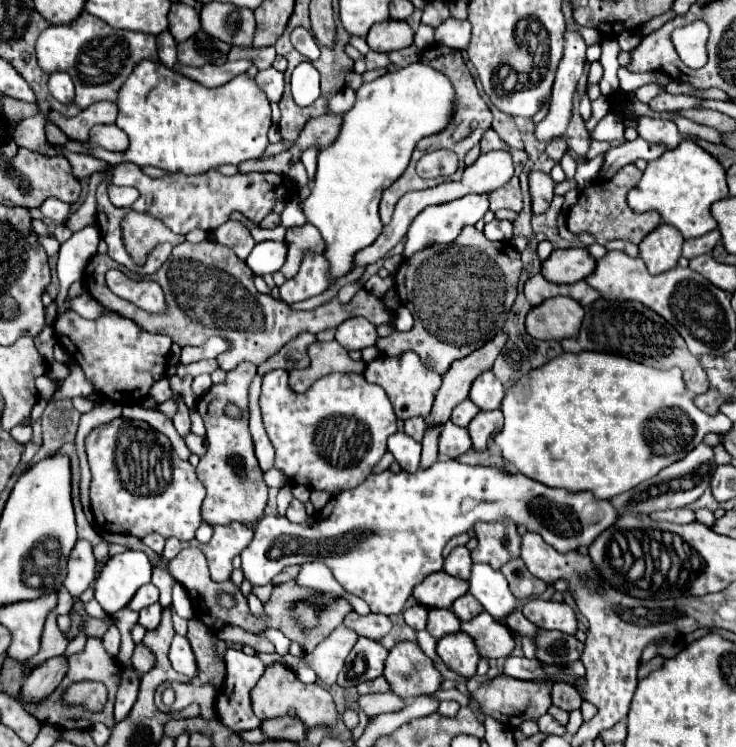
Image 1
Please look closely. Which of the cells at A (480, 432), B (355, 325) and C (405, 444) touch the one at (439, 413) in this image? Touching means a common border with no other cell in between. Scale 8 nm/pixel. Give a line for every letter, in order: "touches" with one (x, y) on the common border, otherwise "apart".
A: apart
B: apart
C: apart

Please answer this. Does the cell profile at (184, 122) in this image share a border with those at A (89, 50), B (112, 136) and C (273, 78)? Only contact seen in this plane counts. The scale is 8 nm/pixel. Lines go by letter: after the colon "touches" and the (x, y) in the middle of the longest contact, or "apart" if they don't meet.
A: touches (131, 73)
B: touches (127, 138)
C: touches (262, 90)

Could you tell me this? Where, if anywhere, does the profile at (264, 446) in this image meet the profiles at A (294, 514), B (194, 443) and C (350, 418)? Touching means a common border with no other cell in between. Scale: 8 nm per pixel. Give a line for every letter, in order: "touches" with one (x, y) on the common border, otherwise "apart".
A: apart
B: apart
C: touches (262, 422)

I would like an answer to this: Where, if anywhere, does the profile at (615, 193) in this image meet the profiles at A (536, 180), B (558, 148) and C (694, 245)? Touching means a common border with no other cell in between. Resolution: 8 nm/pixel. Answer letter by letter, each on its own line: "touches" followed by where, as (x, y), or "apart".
A: apart
B: apart
C: apart

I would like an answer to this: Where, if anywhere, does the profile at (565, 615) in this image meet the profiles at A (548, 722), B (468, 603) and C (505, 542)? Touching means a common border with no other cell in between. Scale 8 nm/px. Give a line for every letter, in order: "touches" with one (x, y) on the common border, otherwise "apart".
A: apart
B: apart
C: apart

